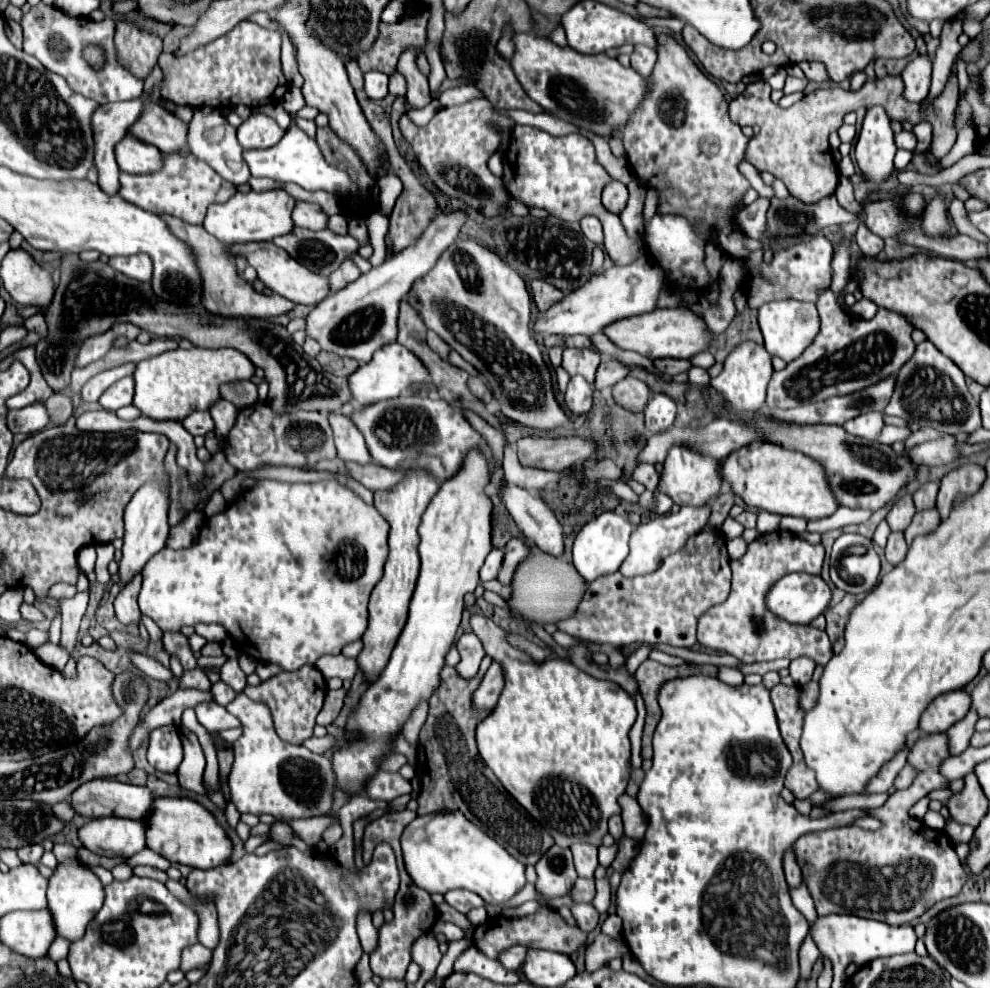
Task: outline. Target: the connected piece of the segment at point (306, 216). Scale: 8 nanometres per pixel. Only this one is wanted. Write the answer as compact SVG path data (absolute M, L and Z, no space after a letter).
M301 202L295 206L293 210L293 220L297 226L301 228L309 228L309 230L325 230L329 216L321 210L319 204L311 204L311 202Z

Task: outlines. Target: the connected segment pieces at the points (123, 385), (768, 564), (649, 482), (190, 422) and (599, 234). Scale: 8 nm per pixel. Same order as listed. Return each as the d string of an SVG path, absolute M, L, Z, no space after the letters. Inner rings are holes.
M125 376L123 380L119 380L117 384L109 386L101 398L99 398L99 404L105 408L105 410L117 410L121 406L129 406L133 402L133 376Z
M789 530L761 534L747 546L747 552L739 560L731 560L731 594L723 604L709 608L701 616L697 628L699 644L711 650L727 652L745 664L777 658L793 660L799 656L809 656L817 664L827 664L833 656L833 650L825 630L817 630L809 624L789 624L783 618L769 612L763 604L765 592L773 586L773 582L791 572L807 572L819 576L823 560L825 548L821 544L813 546Z
M641 464L641 466L637 466L637 468L633 470L631 478L633 478L633 480L637 480L639 484L643 484L647 490L651 490L651 492L653 492L653 490L657 488L659 474L657 474L657 470L655 470L655 466L653 466L653 464Z
M193 412L183 420L183 426L189 434L193 436L205 436L207 432L211 432L215 428L213 418L209 412Z
M587 216L581 220L581 230L585 234L587 240L591 240L597 246L603 246L603 230L601 230L601 222L593 216Z

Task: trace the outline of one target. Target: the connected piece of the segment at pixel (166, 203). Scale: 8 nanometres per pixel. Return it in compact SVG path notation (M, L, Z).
M191 150L185 152L185 156L181 156L179 152L161 152L161 154L163 158L169 158L169 162L163 164L161 172L155 174L121 172L121 190L119 190L121 198L155 214L171 214L185 222L201 224L209 204L229 200L229 196L237 192L235 184L223 180L209 164L193 156Z

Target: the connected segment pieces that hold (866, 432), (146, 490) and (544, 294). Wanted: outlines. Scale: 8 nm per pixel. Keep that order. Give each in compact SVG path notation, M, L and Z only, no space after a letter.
M867 412L867 414L861 414L861 416L843 424L843 428L849 434L859 436L859 438L867 438L867 440L873 440L873 442L879 438L883 426L885 426L883 412Z
M149 482L143 488L135 492L131 502L125 508L125 538L123 538L123 558L119 562L119 580L121 586L127 586L133 578L133 574L139 574L143 566L153 558L159 550L165 548L165 540L169 536L169 524L167 524L167 508L169 508L169 488L163 484Z
M543 280L531 282L531 294L539 310L547 310L555 300L563 298L563 292L559 288L553 288L553 284L547 284Z

